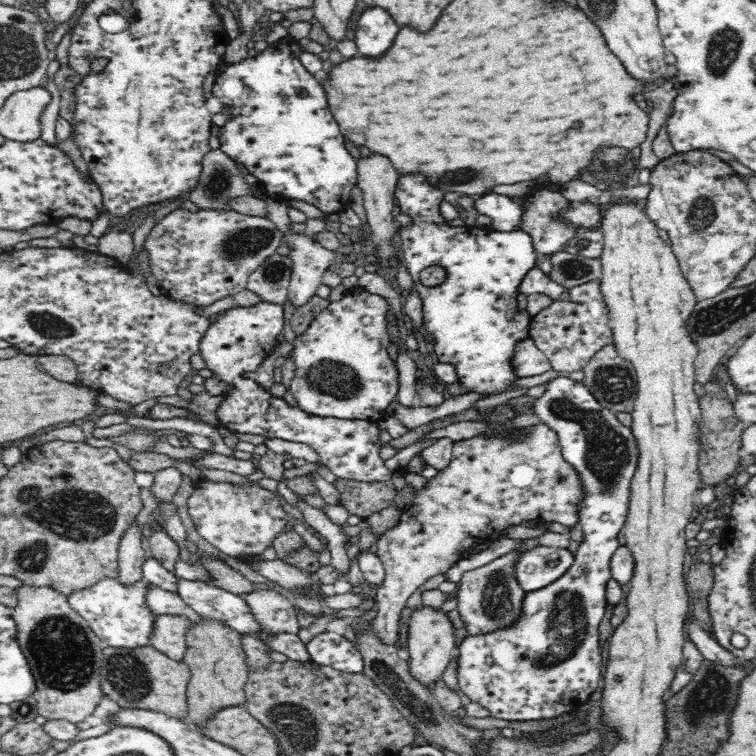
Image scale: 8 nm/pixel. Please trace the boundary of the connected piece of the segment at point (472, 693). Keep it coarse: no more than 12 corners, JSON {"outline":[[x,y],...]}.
{"outline":[[582,383],[532,412],[578,470],[572,566],[509,625],[456,647],[492,718],[579,709],[601,689],[609,562],[638,447]]}

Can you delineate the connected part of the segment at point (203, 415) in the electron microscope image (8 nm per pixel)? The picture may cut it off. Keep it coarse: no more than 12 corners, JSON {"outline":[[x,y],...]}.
{"outline":[[207,390],[192,394],[160,396],[158,402],[196,413],[202,422],[218,424],[214,410],[222,395]]}

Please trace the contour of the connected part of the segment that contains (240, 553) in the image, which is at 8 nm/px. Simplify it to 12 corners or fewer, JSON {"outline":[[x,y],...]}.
{"outline":[[195,481],[196,532],[235,558],[289,526],[272,491]]}

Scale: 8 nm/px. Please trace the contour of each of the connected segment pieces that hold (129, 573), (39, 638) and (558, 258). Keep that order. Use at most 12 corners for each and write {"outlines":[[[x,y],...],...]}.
{"outlines":[[[134,523],[120,542],[117,581],[144,580],[145,558]],[[13,590],[38,716],[93,714],[104,642],[67,596]],[[550,255],[549,279],[569,290],[600,280],[601,261]]]}

